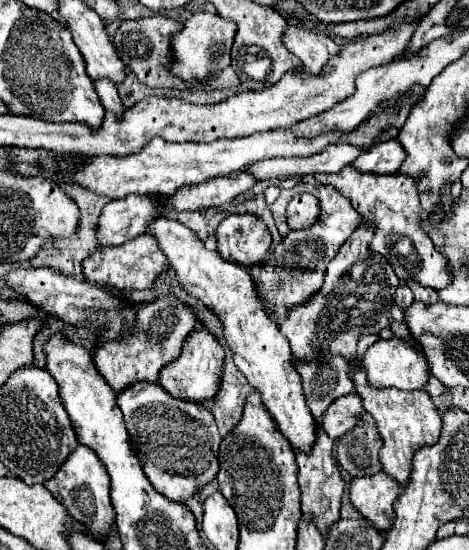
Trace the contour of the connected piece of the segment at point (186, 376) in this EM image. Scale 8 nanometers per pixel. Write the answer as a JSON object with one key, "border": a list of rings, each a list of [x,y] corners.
{"border":[[[195,329],[185,339],[179,359],[165,365],[165,369],[161,369],[159,385],[177,399],[205,403],[205,401],[213,399],[213,395],[217,393],[217,387],[221,381],[221,371],[223,371],[223,357],[225,357],[225,351],[219,345],[219,341],[207,329]]]}

